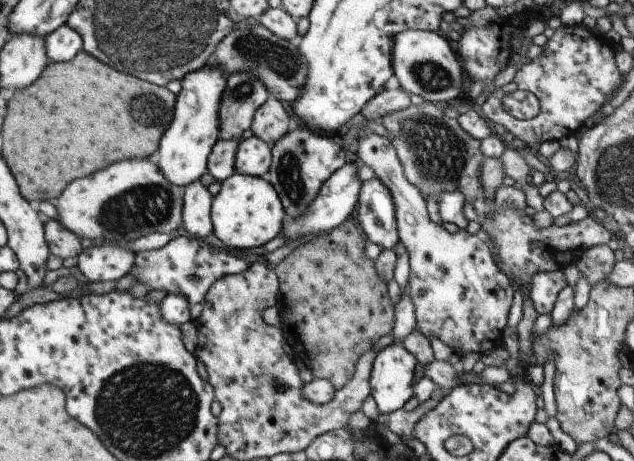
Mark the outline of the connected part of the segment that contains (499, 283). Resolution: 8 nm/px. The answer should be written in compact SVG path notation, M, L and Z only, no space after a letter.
M366 129L358 134L352 149L357 155L358 162L373 170L375 178L383 183L392 196L398 240L408 254L408 286L414 306L415 329L419 329L427 338L436 336L459 357L467 352L482 355L502 346L501 334L506 326L513 288L509 279L497 268L488 244L477 234L469 234L465 229L449 233L429 218L424 198L415 186L407 182L396 152L385 137Z

